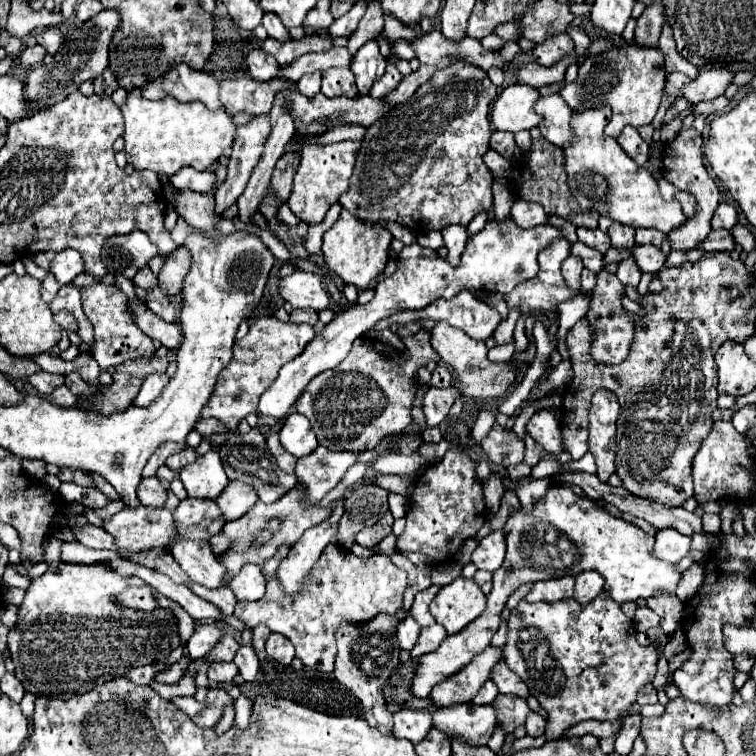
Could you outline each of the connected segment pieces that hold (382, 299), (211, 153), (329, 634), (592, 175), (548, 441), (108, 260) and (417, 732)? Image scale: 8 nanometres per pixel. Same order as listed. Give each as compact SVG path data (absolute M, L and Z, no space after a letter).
M510 217L504 223L488 221L486 227L478 235L468 239L466 249L460 257L460 265L456 267L452 267L448 259L442 259L434 249L424 249L418 243L406 245L400 253L396 273L378 281L374 289L374 299L370 303L356 305L340 313L320 333L316 333L316 337L308 343L302 355L298 355L296 359L292 359L280 369L280 375L276 377L276 381L262 393L260 403L258 403L258 413L282 421L290 413L292 405L296 403L302 389L310 383L312 377L316 377L318 373L326 369L336 367L348 355L352 341L356 337L362 337L374 323L390 317L392 313L400 309L424 309L426 305L430 305L432 301L440 297L452 299L462 289L508 293L518 283L532 279L538 273L536 255L544 247L548 247L554 239L560 239L560 237L562 237L562 231L550 223L538 225L532 229L522 229Z
M136 89L128 93L126 103L120 107L124 115L124 141L126 159L134 169L150 169L154 173L174 175L182 167L206 171L224 149L234 145L236 125L224 109L206 109L204 103L180 103L174 97L158 101L144 99Z
M328 545L318 563L314 565L302 593L296 597L284 595L280 585L268 585L260 601L238 601L234 617L242 619L250 629L256 625L266 625L274 633L282 633L296 647L296 657L306 667L318 671L332 671L336 657L334 629L338 623L366 623L378 613L398 613L402 609L402 595L406 589L406 571L398 569L390 557L378 555L370 559L360 559L352 551Z
M598 107L574 113L572 129L576 139L564 147L568 187L582 209L596 209L600 215L610 217L630 227L654 227L662 233L684 225L686 217L678 201L664 201L660 197L656 179L640 165L636 165L616 139L604 135L604 123L610 121L610 107Z
M538 411L538 413L534 413L532 419L526 425L526 431L548 453L556 455L556 453L562 453L566 449L560 425L558 425L556 417L550 411Z
M142 231L108 237L102 247L102 263L108 273L126 279L132 279L142 267L148 267L148 261L154 257L158 257L158 247Z
M400 709L394 713L394 727L392 735L400 739L408 739L412 743L418 743L430 733L432 729L432 713L426 709Z

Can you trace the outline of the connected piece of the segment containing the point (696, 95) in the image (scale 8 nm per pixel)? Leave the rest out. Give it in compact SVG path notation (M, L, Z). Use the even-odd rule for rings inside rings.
M708 69L708 71L700 71L696 79L692 79L690 83L686 83L680 89L680 95L684 99L688 99L692 105L700 103L700 101L708 101L714 97L720 97L726 89L726 85L732 79L732 71L728 69Z

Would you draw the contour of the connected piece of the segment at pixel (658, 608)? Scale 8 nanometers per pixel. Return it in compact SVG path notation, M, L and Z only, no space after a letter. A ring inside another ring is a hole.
M656 593L654 597L648 599L648 607L658 613L660 627L664 629L666 635L672 635L684 617L684 603L676 595Z

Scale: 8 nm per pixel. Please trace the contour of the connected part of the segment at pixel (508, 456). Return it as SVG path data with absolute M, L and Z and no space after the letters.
M492 425L490 433L482 439L480 445L488 459L502 467L518 465L524 459L524 441L520 441L512 429L508 431L500 425Z

